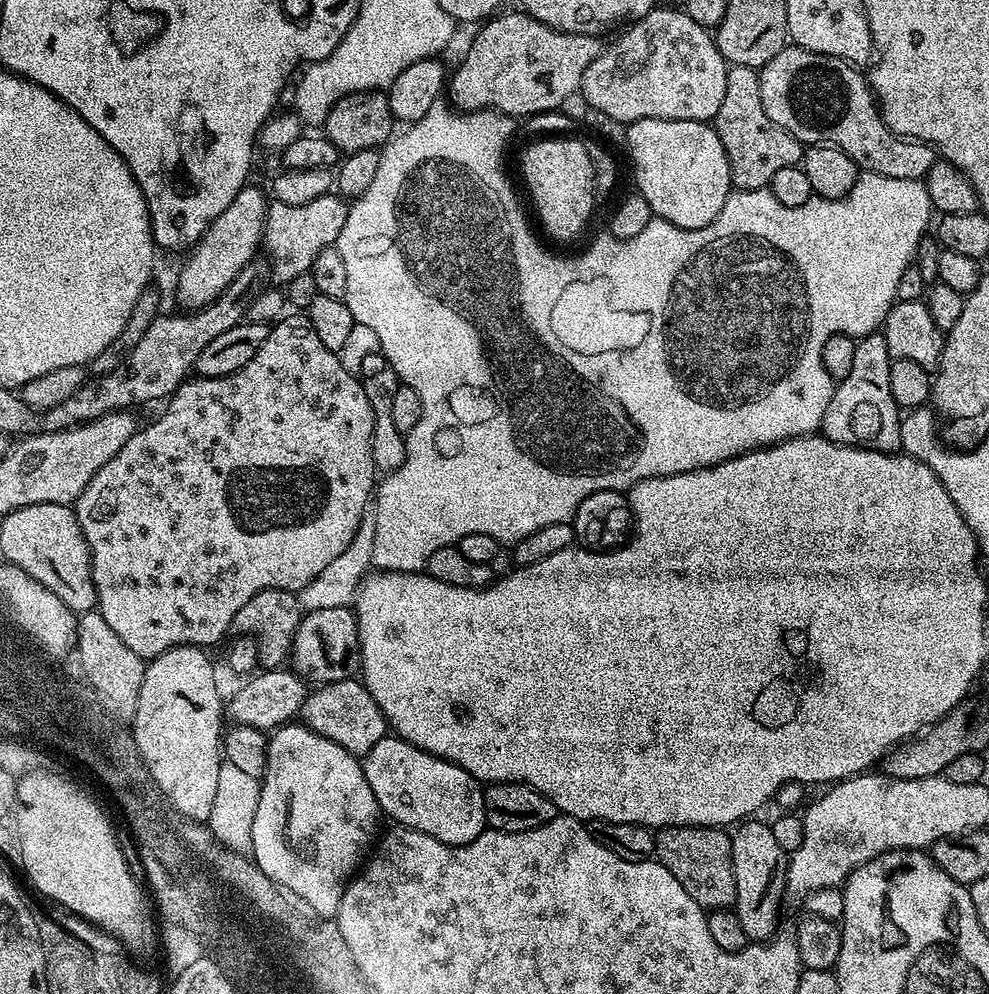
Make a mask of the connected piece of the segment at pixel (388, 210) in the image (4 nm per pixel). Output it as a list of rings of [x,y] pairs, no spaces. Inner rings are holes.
[[[436,99],[426,112],[426,118],[422,118],[416,124],[409,124],[403,129],[404,133],[393,135],[383,147],[379,149],[380,161],[378,162],[378,174],[374,174],[374,182],[366,186],[363,194],[349,207],[346,214],[346,226],[342,226],[342,234],[338,234],[335,247],[338,254],[342,254],[342,262],[346,266],[346,294],[344,303],[348,305],[353,321],[364,328],[369,328],[376,335],[379,351],[388,359],[388,364],[395,370],[401,384],[418,390],[418,398],[422,398],[422,418],[418,418],[418,426],[406,433],[406,462],[398,466],[398,470],[387,473],[379,481],[374,492],[374,511],[376,514],[376,525],[374,526],[374,554],[372,555],[372,568],[381,572],[419,572],[427,569],[430,554],[434,550],[442,550],[459,545],[466,534],[490,534],[501,546],[514,546],[526,534],[534,534],[534,530],[542,530],[542,526],[554,526],[554,522],[569,523],[572,516],[582,506],[582,498],[590,498],[598,490],[614,490],[624,492],[633,488],[639,480],[654,478],[655,476],[673,476],[674,474],[686,474],[690,470],[699,468],[712,468],[715,464],[726,462],[730,458],[740,456],[743,452],[751,452],[754,448],[767,448],[770,444],[780,444],[784,440],[792,440],[795,436],[807,436],[815,433],[820,427],[822,418],[826,414],[826,406],[830,406],[834,381],[832,375],[822,366],[822,346],[826,346],[826,338],[830,338],[835,332],[845,332],[846,335],[859,338],[869,336],[883,325],[884,319],[888,317],[888,311],[892,305],[897,303],[896,291],[898,290],[898,278],[906,274],[906,270],[916,259],[916,251],[921,240],[925,239],[924,232],[934,220],[934,209],[930,202],[930,194],[926,190],[923,180],[907,180],[906,178],[886,178],[882,174],[861,171],[860,177],[854,182],[854,186],[848,191],[847,196],[837,200],[822,200],[813,198],[807,200],[802,206],[782,206],[778,198],[768,188],[758,190],[746,190],[745,192],[733,190],[728,193],[726,206],[710,222],[701,228],[679,228],[670,222],[653,218],[644,230],[639,231],[634,238],[619,240],[618,238],[603,234],[585,250],[581,256],[551,256],[542,245],[536,241],[534,233],[528,229],[528,220],[508,185],[508,176],[504,173],[504,148],[506,142],[514,132],[513,117],[504,116],[499,112],[489,109],[480,109],[477,112],[463,113],[453,110],[451,105],[443,99]],[[696,312],[712,312],[712,321],[707,324],[702,317],[696,316]],[[668,344],[676,344],[677,356],[668,356]]]

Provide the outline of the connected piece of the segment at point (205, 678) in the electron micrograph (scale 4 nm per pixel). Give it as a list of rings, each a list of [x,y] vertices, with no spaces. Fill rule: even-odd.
[[[180,644],[177,648],[166,650],[160,656],[147,661],[142,678],[142,690],[138,694],[138,710],[130,724],[136,729],[136,740],[140,740],[140,748],[144,748],[145,764],[152,765],[150,771],[156,772],[154,780],[160,780],[159,792],[163,799],[181,815],[194,821],[207,821],[210,810],[214,810],[214,794],[218,790],[218,770],[222,763],[222,727],[220,728],[220,692],[216,689],[216,672],[212,669],[212,660],[203,647],[194,644]]]

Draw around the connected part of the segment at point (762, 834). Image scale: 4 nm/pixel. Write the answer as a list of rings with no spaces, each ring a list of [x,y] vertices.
[[[748,818],[743,821],[731,833],[732,837],[732,861],[734,862],[734,878],[736,879],[736,903],[734,911],[738,922],[742,922],[742,930],[746,930],[749,941],[767,942],[777,935],[780,924],[780,903],[786,897],[786,889],[788,886],[788,862],[789,853],[782,850],[782,846],[778,846],[778,842],[774,839],[774,830],[771,823],[756,820],[760,818]]]

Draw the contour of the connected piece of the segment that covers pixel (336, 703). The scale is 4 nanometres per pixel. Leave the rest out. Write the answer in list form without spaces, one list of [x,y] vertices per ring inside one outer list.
[[[356,678],[313,687],[304,700],[302,720],[310,730],[322,734],[322,738],[338,742],[342,750],[357,758],[363,758],[370,746],[382,742],[382,738],[390,732],[388,720],[378,702],[374,702],[367,686]]]

